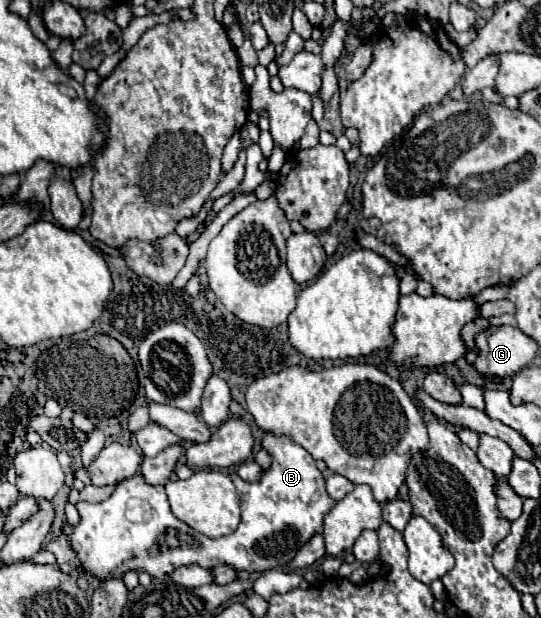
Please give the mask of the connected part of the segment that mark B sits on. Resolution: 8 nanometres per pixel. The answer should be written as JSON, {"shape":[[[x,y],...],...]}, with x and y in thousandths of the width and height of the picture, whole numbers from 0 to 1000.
{"shape":[[[490,704],[486,727],[494,727],[505,736],[505,752],[497,762],[486,762],[482,782],[457,782],[438,765],[427,765],[427,775],[438,788],[438,798],[445,804],[445,846],[434,862],[409,869],[409,872],[383,872],[379,866],[357,859],[349,850],[331,843],[316,824],[305,801],[301,785],[275,785],[261,769],[250,769],[242,775],[231,775],[216,782],[213,798],[187,814],[157,814],[146,811],[139,820],[150,833],[150,843],[142,850],[116,850],[113,866],[128,875],[131,888],[142,898],[142,921],[150,921],[161,934],[179,934],[187,943],[201,937],[227,937],[235,924],[250,927],[275,927],[290,940],[309,940],[316,927],[338,914],[368,911],[375,917],[397,917],[405,914],[431,914],[438,924],[494,924],[527,914],[549,888],[556,888],[579,862],[593,859],[593,846],[608,820],[616,820],[616,811],[601,798],[601,775],[593,762],[582,756],[579,739],[530,707],[505,707]]]}

